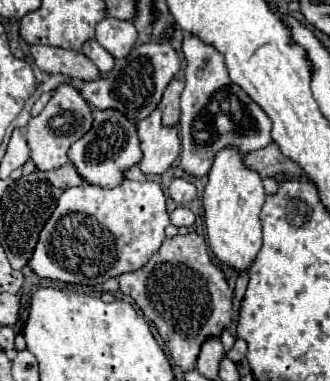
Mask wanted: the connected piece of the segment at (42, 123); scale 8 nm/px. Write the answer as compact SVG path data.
M68 82L60 84L52 94L50 102L46 104L46 108L28 122L26 140L30 146L30 158L34 160L38 170L56 170L68 164L70 144L80 140L90 130L92 122L94 122L92 106L86 104L86 100L82 100L82 94Z

